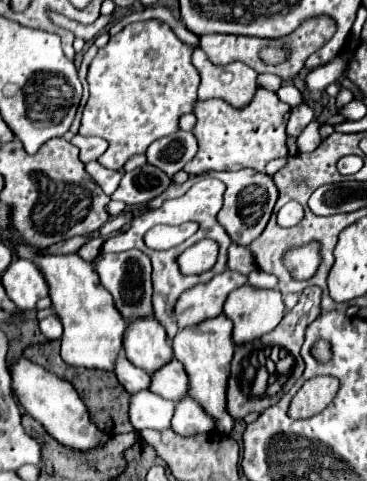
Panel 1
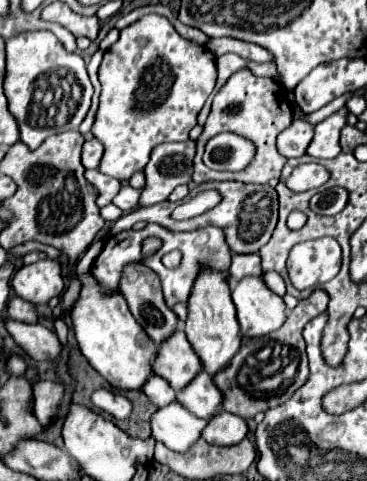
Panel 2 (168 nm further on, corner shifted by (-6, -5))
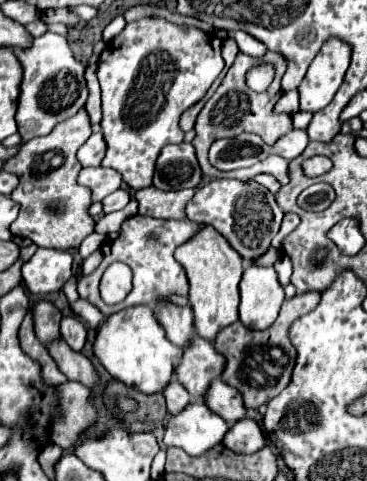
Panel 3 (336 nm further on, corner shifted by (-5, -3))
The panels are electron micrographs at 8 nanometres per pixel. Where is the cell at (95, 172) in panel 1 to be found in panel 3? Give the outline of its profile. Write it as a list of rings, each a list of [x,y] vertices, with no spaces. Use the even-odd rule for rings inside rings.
[[[103,166],[83,168],[79,172],[77,182],[91,190],[93,202],[101,202],[105,196],[109,196],[111,192],[123,186],[123,178],[119,176],[119,172],[115,172],[113,168],[103,168]]]

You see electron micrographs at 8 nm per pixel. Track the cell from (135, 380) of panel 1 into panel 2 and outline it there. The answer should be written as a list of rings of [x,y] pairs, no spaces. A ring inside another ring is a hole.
[[[152,376],[148,378],[148,382],[142,386],[142,392],[146,394],[146,398],[156,404],[156,406],[166,406],[168,402],[176,400],[176,392],[170,388],[170,384],[160,378],[160,376]]]

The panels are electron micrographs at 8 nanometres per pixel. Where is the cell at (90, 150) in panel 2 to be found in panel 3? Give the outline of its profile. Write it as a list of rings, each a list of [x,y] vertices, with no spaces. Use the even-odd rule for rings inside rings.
[[[91,134],[89,140],[79,148],[77,152],[77,158],[83,166],[99,166],[103,156],[105,156],[105,140],[103,140],[103,134]]]

